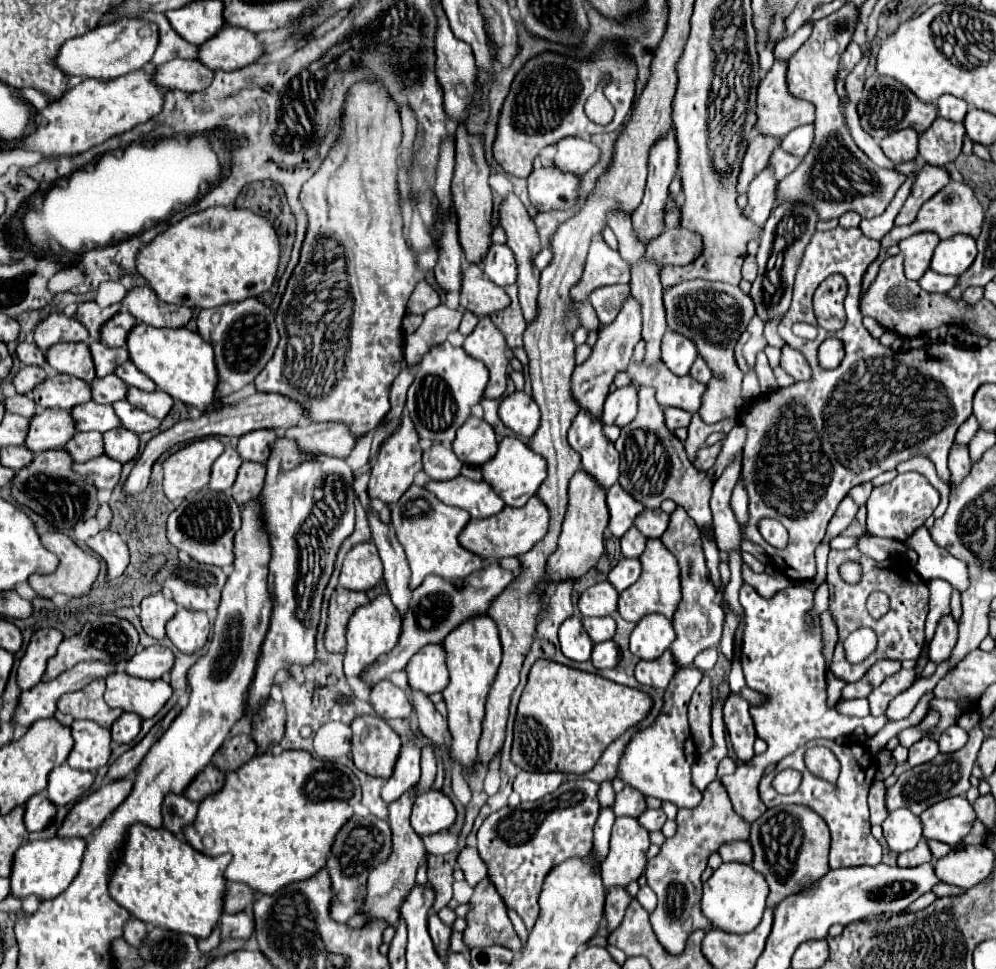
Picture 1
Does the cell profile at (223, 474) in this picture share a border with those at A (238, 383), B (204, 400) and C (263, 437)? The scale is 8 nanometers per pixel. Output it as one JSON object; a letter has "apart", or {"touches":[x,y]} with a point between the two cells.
{"A":"apart","B":"apart","C":{"touches":[238,455]}}

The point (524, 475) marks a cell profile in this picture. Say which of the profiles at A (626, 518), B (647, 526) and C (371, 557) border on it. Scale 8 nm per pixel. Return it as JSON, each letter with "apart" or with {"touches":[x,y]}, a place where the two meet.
{"A":"apart","B":"apart","C":"apart"}

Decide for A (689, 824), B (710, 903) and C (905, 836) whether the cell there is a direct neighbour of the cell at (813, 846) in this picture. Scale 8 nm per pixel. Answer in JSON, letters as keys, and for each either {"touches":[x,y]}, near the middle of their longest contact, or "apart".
{"A":{"touches":[749,832]},"B":{"touches":[765,881]},"C":"apart"}

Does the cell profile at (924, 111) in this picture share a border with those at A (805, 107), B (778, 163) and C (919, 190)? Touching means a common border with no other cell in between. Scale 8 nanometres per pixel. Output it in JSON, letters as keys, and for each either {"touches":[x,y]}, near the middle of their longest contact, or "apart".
{"A":"apart","B":"apart","C":"apart"}

